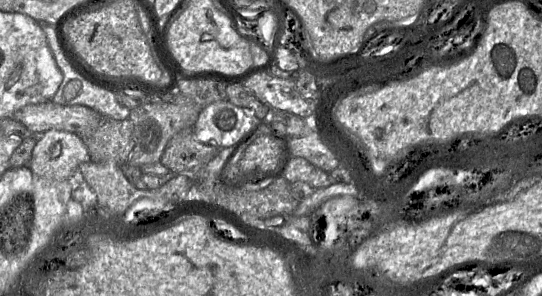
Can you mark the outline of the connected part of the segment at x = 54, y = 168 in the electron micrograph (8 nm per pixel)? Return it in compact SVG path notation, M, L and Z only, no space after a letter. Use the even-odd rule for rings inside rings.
M49 130L37 137L29 168L34 175L67 180L80 164L90 161L87 147L75 133Z

